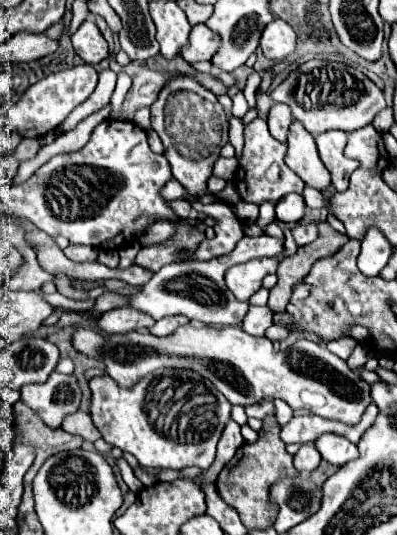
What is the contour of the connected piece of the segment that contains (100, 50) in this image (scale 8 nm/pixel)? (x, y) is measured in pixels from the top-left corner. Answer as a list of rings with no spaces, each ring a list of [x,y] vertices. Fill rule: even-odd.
[[[85,20],[81,28],[71,36],[75,52],[87,62],[87,64],[97,64],[107,58],[107,40],[99,32],[93,20]]]

